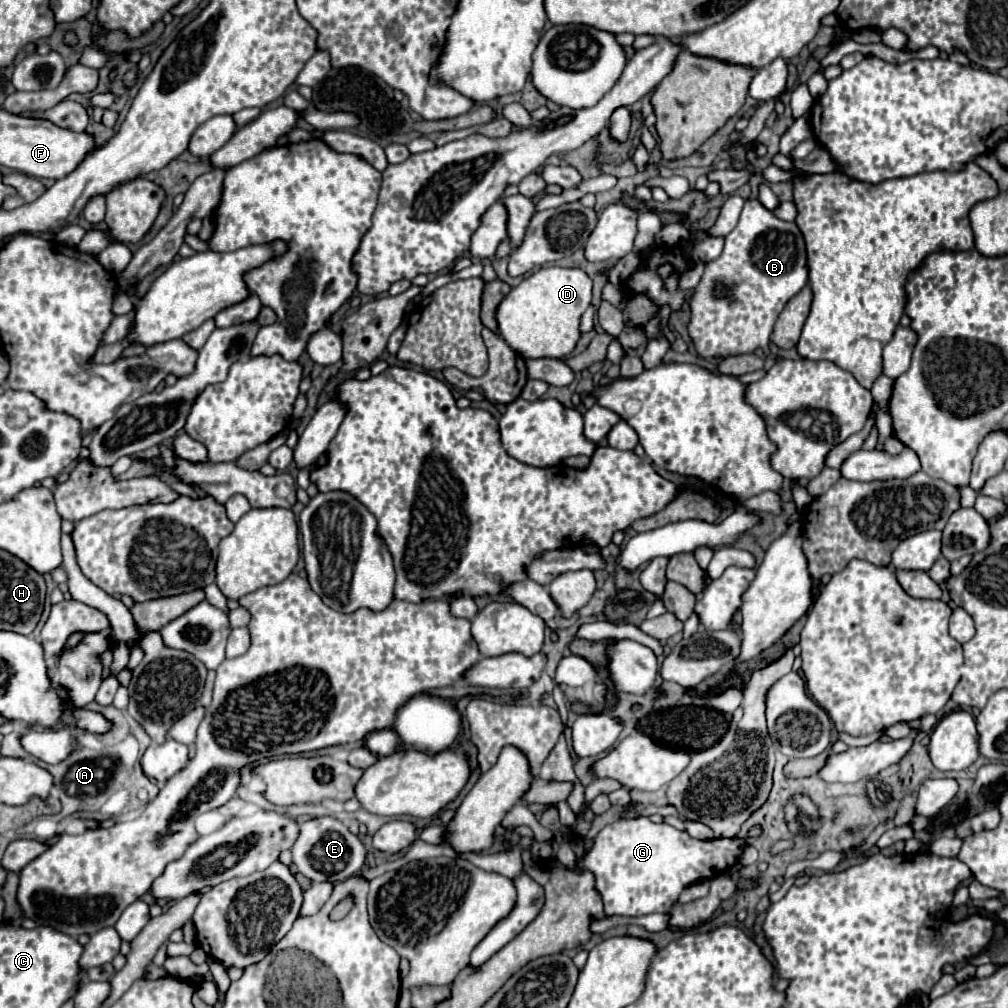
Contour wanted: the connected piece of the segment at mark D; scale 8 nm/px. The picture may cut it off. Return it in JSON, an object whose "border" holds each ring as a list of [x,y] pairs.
{"border":[[[540,268],[524,278],[510,294],[500,302],[496,320],[500,328],[500,336],[506,340],[510,348],[520,352],[524,358],[566,358],[576,348],[580,340],[580,318],[582,312],[590,306],[592,300],[592,280],[582,268]]]}

